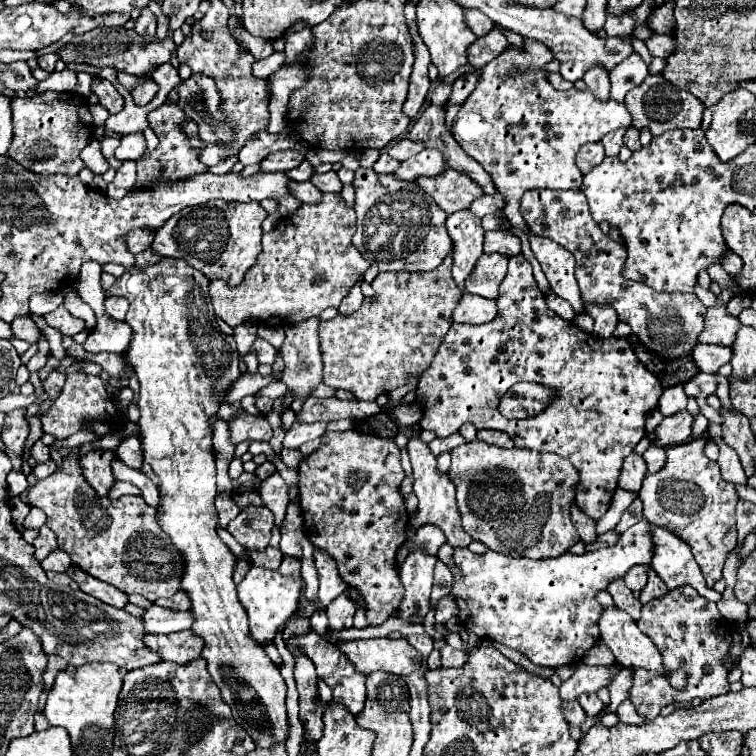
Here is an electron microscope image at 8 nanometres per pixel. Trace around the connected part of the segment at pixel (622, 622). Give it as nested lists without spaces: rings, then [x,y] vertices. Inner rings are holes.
[[[603,608],[603,614],[601,614],[601,620],[599,620],[599,630],[601,630],[601,640],[611,648],[615,660],[623,666],[623,668],[645,668],[653,674],[659,674],[659,676],[665,676],[669,678],[671,686],[677,688],[677,690],[683,690],[685,684],[687,684],[687,674],[683,670],[675,670],[675,672],[667,672],[663,668],[663,660],[661,660],[661,652],[657,650],[657,646],[649,640],[649,636],[645,636],[637,624],[633,622],[633,618],[629,618],[629,614],[625,614],[623,610],[619,608]]]

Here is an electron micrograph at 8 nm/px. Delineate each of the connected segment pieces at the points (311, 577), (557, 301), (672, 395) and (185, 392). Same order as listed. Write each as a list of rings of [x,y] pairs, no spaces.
[[[303,542],[301,546],[303,546],[303,556],[301,556],[303,568],[301,568],[301,576],[303,576],[303,582],[305,582],[305,598],[307,600],[315,600],[317,588],[319,588],[319,574],[317,574],[315,560],[313,560],[315,548],[313,548],[311,542]]]
[[[549,294],[547,296],[547,306],[557,314],[557,316],[561,316],[561,318],[565,318],[565,320],[573,320],[575,318],[575,311],[571,308],[569,302],[565,302],[563,298],[557,298],[555,294]]]
[[[673,386],[669,390],[665,390],[661,394],[661,402],[659,402],[659,412],[663,416],[671,416],[675,412],[681,412],[687,408],[687,394],[683,390],[683,386]]]
[[[163,258],[159,264],[147,268],[129,268],[125,274],[107,290],[109,296],[125,296],[129,300],[127,322],[133,328],[133,340],[127,350],[127,360],[135,368],[135,374],[141,384],[139,398],[139,428],[141,428],[141,446],[145,462],[151,464],[155,474],[161,480],[161,506],[159,522],[163,530],[173,540],[175,548],[185,556],[185,574],[181,578],[181,590],[191,598],[191,610],[195,614],[193,632],[205,640],[203,658],[207,660],[207,670],[213,682],[219,686],[223,700],[231,706],[233,718],[241,724],[253,742],[261,748],[269,748],[287,738],[289,722],[285,696],[287,686],[279,674],[279,668],[269,660],[263,646],[257,646],[249,638],[249,624],[245,608],[237,598],[233,584],[235,556],[217,536],[217,512],[215,512],[215,458],[211,442],[211,424],[217,420],[215,412],[223,404],[225,390],[241,376],[239,372],[239,352],[235,348],[233,336],[227,336],[219,330],[215,312],[209,298],[209,280],[185,260]]]

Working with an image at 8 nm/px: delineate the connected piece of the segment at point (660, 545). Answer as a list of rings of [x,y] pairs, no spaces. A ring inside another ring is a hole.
[[[651,524],[651,532],[655,542],[651,568],[665,582],[665,586],[669,590],[675,590],[681,586],[693,586],[705,600],[719,602],[721,594],[705,586],[705,578],[687,542],[681,542],[681,538],[677,538],[675,534],[667,532],[665,528],[657,528],[653,524]]]

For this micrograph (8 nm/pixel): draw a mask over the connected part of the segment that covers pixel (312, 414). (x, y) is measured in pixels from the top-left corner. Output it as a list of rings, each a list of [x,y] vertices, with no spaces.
[[[307,398],[302,410],[297,414],[301,422],[331,422],[341,418],[365,420],[379,412],[377,402],[357,402],[357,400],[339,400],[339,398]]]

